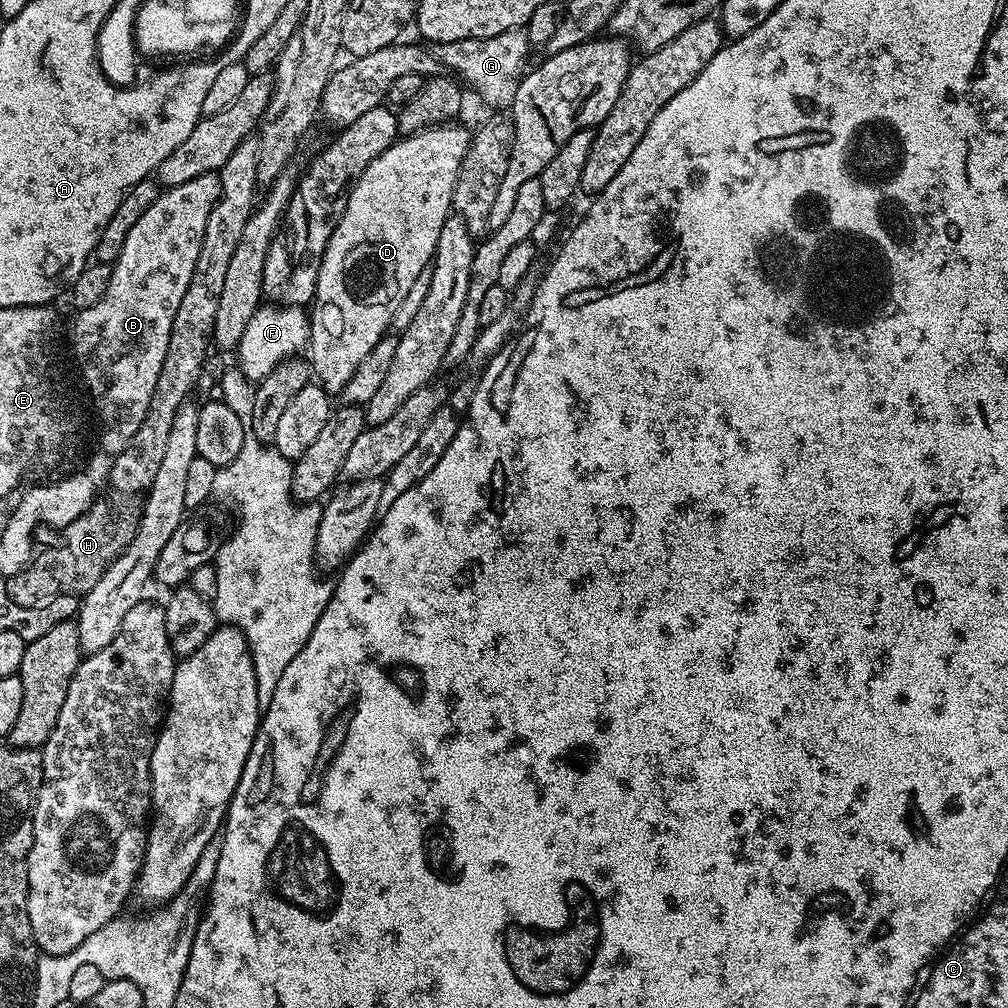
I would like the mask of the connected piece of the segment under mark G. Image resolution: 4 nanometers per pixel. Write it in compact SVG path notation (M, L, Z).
M515 28L506 30L494 38L485 40L462 38L450 44L452 48L444 48L444 52L440 52L440 56L448 60L444 68L453 73L458 72L456 74L466 84L467 82L472 84L473 90L492 107L492 110L511 109L518 77L525 71L524 59L527 58L528 51L530 51L527 31L524 28Z

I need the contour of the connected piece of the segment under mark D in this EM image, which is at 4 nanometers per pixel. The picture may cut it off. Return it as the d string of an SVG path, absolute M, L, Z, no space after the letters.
M449 122L438 128L427 128L412 136L397 139L396 143L390 145L385 152L378 154L378 158L374 158L374 162L370 162L370 166L366 166L366 170L358 178L358 182L352 188L350 198L346 202L346 210L342 214L334 234L330 234L330 242L324 251L322 266L318 270L316 294L312 297L310 305L310 339L306 349L315 379L320 387L329 394L339 394L346 386L346 382L350 382L350 378L354 378L354 370L358 370L362 358L366 358L366 354L370 354L370 350L374 350L374 346L378 346L380 339L391 329L394 310L398 310L398 306L402 306L402 298L406 298L406 293L409 292L410 286L414 286L418 274L422 274L422 270L431 265L432 257L436 255L438 234L442 234L442 226L452 212L452 195L458 178L458 170L462 166L462 158L466 158L466 150L472 141L472 132L456 123L460 122Z

